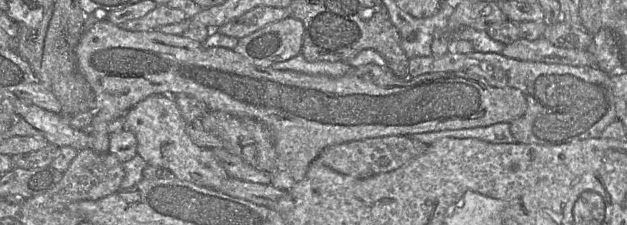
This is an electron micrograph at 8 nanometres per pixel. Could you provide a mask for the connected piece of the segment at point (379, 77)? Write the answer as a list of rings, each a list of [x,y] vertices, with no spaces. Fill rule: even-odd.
[[[106,18],[97,20],[90,28],[84,31],[81,39],[76,47],[76,61],[78,71],[84,76],[91,89],[97,96],[95,104],[95,112],[92,116],[91,126],[89,128],[89,134],[92,137],[91,149],[99,152],[109,152],[109,132],[108,125],[116,118],[125,115],[125,113],[133,107],[135,104],[145,99],[146,97],[154,94],[168,94],[178,95],[186,94],[192,96],[206,104],[209,101],[209,110],[216,111],[216,109],[223,109],[224,112],[237,117],[244,117],[255,119],[265,124],[273,137],[274,147],[276,150],[276,167],[271,177],[271,185],[281,189],[288,190],[294,186],[297,182],[302,180],[311,163],[319,156],[319,154],[327,147],[332,145],[339,145],[342,143],[364,140],[368,138],[384,137],[392,135],[413,135],[418,133],[426,133],[441,130],[452,130],[452,129],[463,129],[463,128],[475,128],[475,127],[486,127],[496,123],[507,122],[511,123],[514,120],[523,116],[527,110],[527,99],[525,94],[512,87],[498,88],[491,86],[485,79],[479,77],[473,73],[466,73],[463,71],[445,71],[445,72],[431,72],[417,77],[411,80],[402,80],[398,78],[392,70],[387,66],[381,67],[375,63],[369,63],[359,67],[351,67],[350,70],[343,76],[330,77],[327,75],[310,75],[306,73],[290,71],[290,70],[276,70],[272,67],[262,68],[252,64],[246,58],[233,49],[226,47],[215,47],[206,46],[204,43],[182,37],[174,34],[164,34],[158,29],[152,29],[148,31],[128,31],[121,28],[119,25],[111,23]]]

